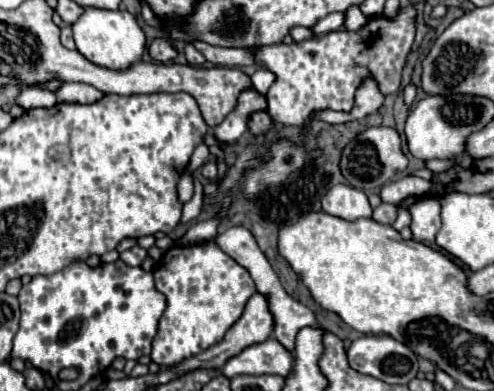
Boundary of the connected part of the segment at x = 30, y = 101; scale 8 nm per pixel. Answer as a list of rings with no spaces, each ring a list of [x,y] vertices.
[[[26,88],[16,98],[16,104],[22,104],[24,110],[30,110],[30,108],[50,108],[50,106],[56,104],[56,98],[54,98],[54,94],[50,90]]]

